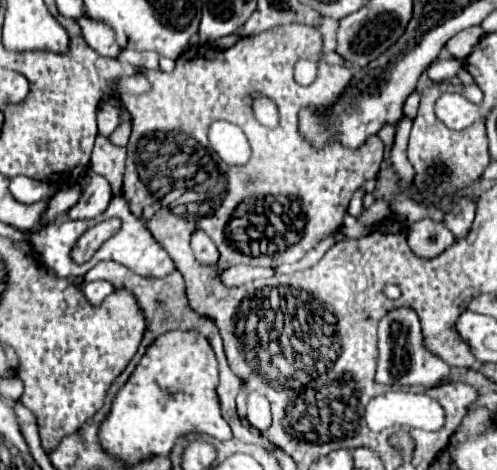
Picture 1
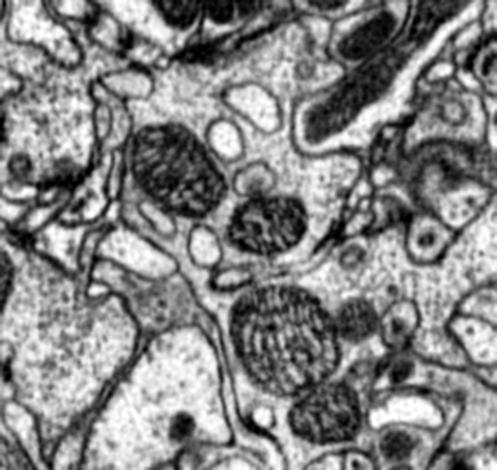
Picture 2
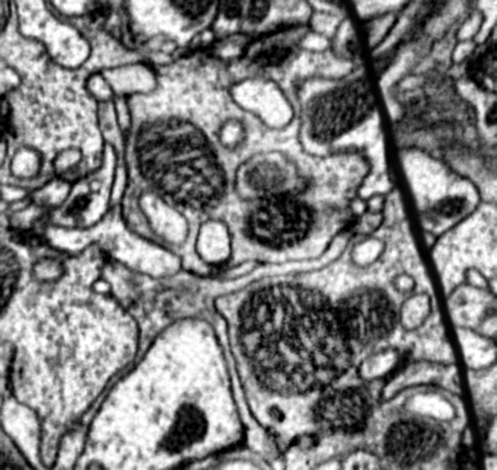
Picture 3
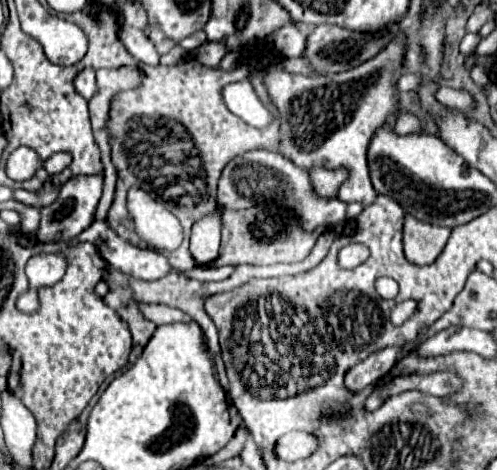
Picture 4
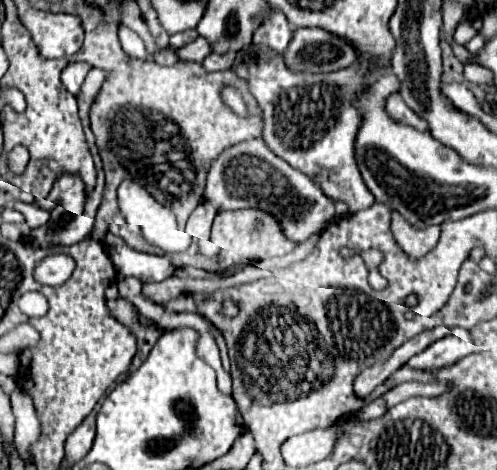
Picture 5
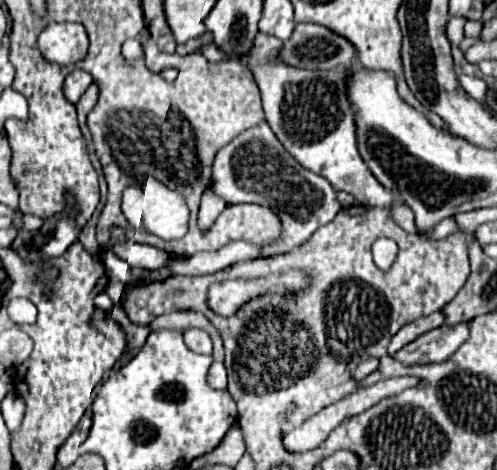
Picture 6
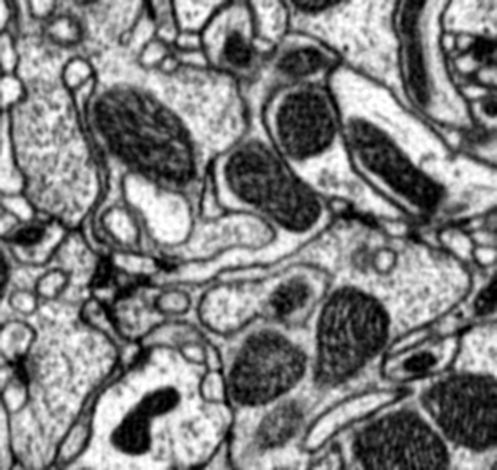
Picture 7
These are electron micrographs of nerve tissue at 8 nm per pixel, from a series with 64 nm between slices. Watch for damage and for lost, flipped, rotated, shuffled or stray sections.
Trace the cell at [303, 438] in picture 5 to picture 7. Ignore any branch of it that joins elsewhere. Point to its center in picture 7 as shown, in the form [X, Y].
[350, 411]

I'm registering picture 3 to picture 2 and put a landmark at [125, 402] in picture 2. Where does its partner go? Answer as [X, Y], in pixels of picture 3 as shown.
[131, 400]

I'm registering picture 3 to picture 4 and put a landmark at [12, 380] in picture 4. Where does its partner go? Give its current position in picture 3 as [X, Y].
[15, 379]

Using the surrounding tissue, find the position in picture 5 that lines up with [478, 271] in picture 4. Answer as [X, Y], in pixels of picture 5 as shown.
[471, 269]

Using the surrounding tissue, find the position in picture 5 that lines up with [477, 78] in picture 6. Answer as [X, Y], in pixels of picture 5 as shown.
[468, 85]

